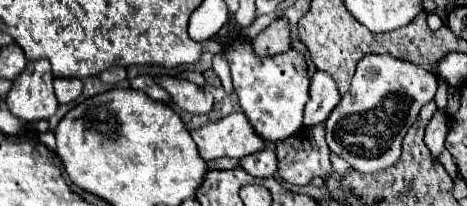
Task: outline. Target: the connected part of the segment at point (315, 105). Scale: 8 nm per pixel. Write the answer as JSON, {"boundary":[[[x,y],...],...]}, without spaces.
{"boundary":[[[316,72],[310,82],[310,100],[304,106],[304,128],[324,122],[328,114],[334,110],[334,106],[338,104],[338,100],[340,94],[336,82],[328,74]]]}

